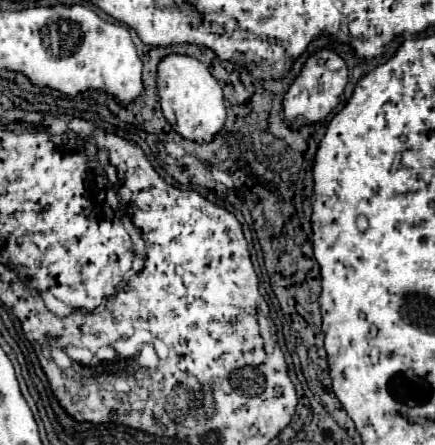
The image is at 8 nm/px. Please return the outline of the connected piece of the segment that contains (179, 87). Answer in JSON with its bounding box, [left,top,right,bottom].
[157,54,225,142]

